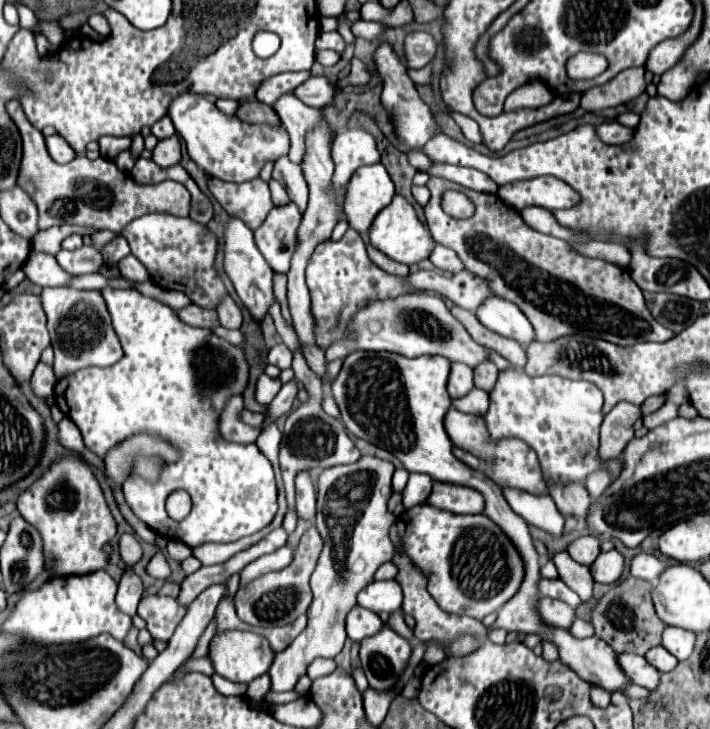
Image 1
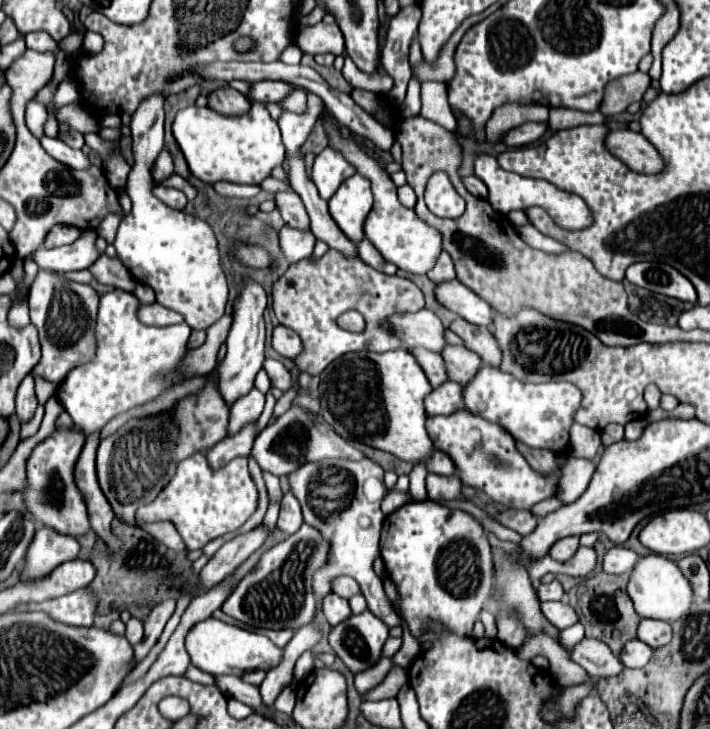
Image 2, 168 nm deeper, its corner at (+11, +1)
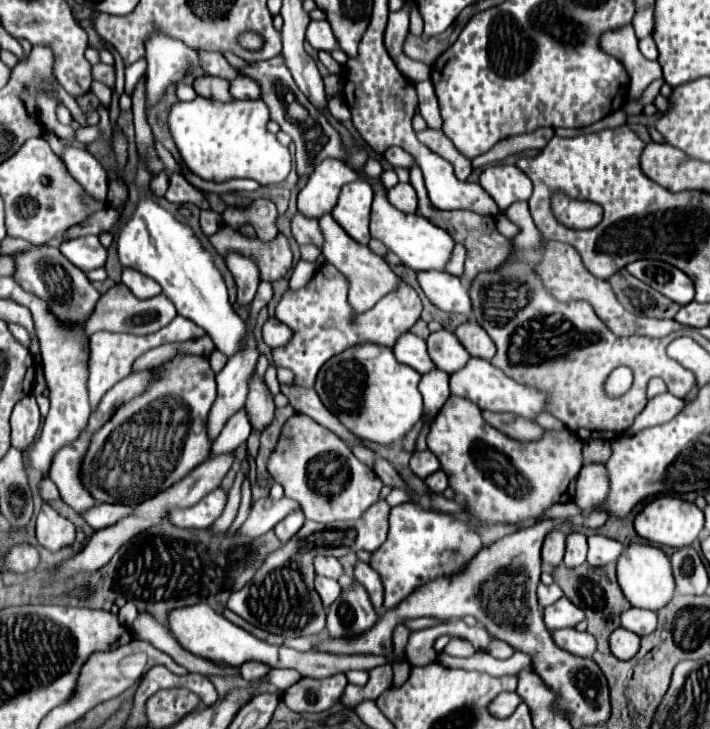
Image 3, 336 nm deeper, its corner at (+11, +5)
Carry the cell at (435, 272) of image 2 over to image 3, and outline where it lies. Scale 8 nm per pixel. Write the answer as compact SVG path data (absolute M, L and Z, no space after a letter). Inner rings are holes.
M455 245L453 253L451 253L451 259L445 265L445 271L451 273L451 275L461 277L461 273L463 273L463 261L465 261L465 247L463 245Z

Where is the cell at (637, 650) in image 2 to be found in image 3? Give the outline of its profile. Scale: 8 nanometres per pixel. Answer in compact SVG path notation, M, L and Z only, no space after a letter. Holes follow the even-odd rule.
M617 629L617 631L613 631L609 645L611 645L611 651L617 659L629 661L637 655L637 651L641 647L641 637L637 637L635 633L631 633L627 629Z

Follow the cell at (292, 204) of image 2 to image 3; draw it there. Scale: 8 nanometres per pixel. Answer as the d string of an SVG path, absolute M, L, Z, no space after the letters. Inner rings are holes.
M297 211L293 215L293 219L291 219L291 233L293 233L293 237L295 237L295 241L299 245L303 245L303 243L315 243L315 245L321 247L323 237L321 237L321 231L317 227L317 219L307 217L301 211Z

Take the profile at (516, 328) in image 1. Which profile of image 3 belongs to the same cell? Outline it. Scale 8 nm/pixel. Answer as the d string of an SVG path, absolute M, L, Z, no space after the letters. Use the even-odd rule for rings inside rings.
M421 271L417 273L417 279L435 307L449 313L471 315L473 303L469 297L469 287L459 277L445 271Z

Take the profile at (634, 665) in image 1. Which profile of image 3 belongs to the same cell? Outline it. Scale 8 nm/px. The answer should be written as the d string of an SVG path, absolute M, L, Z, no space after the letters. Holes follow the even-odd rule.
M559 629L559 631L553 631L553 641L563 651L569 651L577 657L593 657L593 653L597 651L597 641L587 631L579 633L575 629Z

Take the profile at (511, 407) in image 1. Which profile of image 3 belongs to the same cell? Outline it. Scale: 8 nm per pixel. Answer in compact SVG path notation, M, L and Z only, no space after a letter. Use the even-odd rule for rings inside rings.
M477 357L469 359L465 369L451 375L449 383L451 383L451 393L453 395L473 401L481 411L515 413L515 415L531 419L531 421L535 421L537 415L545 413L545 403L547 403L547 401L543 401L543 397L547 397L545 393L541 393L535 387L525 387L525 385L513 381L511 377L505 377L505 373L501 369L493 367L485 359L477 359Z

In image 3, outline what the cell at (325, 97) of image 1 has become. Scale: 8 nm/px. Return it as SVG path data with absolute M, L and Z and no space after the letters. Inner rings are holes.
M239 75L231 81L231 93L235 99L261 99L259 83L247 75Z

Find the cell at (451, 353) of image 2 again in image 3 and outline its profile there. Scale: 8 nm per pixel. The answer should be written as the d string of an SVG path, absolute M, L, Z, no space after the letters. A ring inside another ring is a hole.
M445 329L429 335L427 349L429 349L429 357L433 357L433 363L437 365L437 369L441 369L449 375L463 369L467 365L467 361L471 359L469 351L459 343L459 339L451 331L445 331Z

